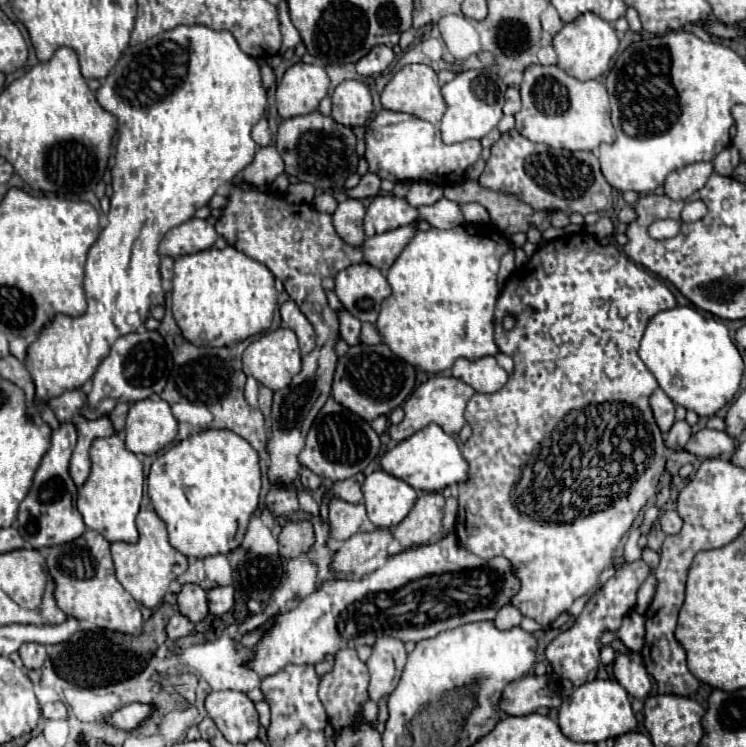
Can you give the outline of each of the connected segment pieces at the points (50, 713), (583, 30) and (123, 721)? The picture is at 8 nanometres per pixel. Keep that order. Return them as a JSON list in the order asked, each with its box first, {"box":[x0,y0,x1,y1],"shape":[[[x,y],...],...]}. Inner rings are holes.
[{"box":[43,702,67,720],"shape":[[[55,702],[43,708],[43,716],[49,720],[65,720],[67,718],[67,706],[63,702]]]},{"box":[553,12,619,80],"shape":[[[587,12],[587,14],[581,14],[579,18],[575,18],[573,22],[567,22],[555,34],[553,48],[557,52],[557,58],[559,58],[557,66],[561,70],[565,70],[567,74],[571,74],[577,80],[593,80],[609,70],[609,62],[619,48],[619,38],[615,34],[615,28],[609,22],[605,22],[597,14]]]},{"box":[111,704,151,730],"shape":[[[127,704],[121,710],[117,710],[111,716],[111,724],[121,728],[121,730],[133,730],[141,720],[145,720],[145,716],[151,714],[151,706],[149,704]]]}]

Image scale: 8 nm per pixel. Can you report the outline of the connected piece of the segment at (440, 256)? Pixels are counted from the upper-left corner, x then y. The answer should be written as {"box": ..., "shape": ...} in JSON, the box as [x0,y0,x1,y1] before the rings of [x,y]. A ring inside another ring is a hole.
{"box":[375,226,509,374],"shape":[[[467,226],[417,232],[387,272],[387,282],[391,284],[393,292],[383,300],[375,324],[391,352],[397,358],[403,358],[407,364],[431,374],[449,370],[457,358],[475,360],[483,356],[495,356],[497,346],[493,342],[493,310],[501,292],[497,272],[499,260],[509,248],[509,242],[495,230],[491,230],[491,238],[471,234]]]}

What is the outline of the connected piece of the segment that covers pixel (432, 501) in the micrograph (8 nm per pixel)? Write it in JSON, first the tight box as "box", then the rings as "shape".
{"box":[393,492,445,548],"shape":[[[427,492],[417,498],[413,510],[393,528],[393,536],[399,540],[401,548],[413,548],[427,544],[429,538],[441,532],[445,498],[439,492]]]}

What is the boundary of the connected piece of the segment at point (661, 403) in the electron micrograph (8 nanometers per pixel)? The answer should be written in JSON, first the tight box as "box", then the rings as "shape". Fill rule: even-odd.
{"box":[649,388,675,434],"shape":[[[655,388],[653,394],[649,396],[649,406],[653,410],[655,422],[661,428],[663,434],[667,434],[667,430],[673,426],[675,422],[675,404],[671,402],[671,398],[667,398],[667,394],[663,394],[663,390]]]}

